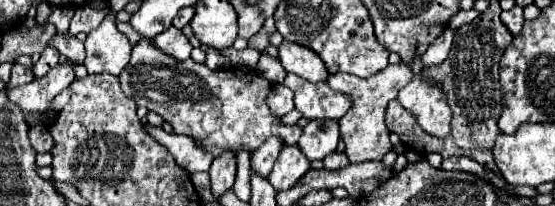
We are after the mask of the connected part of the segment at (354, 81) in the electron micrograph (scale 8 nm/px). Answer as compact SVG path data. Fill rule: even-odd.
M407 63L387 65L387 69L379 71L377 75L371 75L367 79L361 79L357 75L347 73L333 73L329 75L327 83L333 91L341 91L351 97L351 109L339 119L341 125L341 139L345 141L345 155L351 163L363 163L363 161L381 161L385 153L391 149L389 141L389 129L385 125L385 109L391 99L397 97L399 89L405 87L413 79L413 69Z

